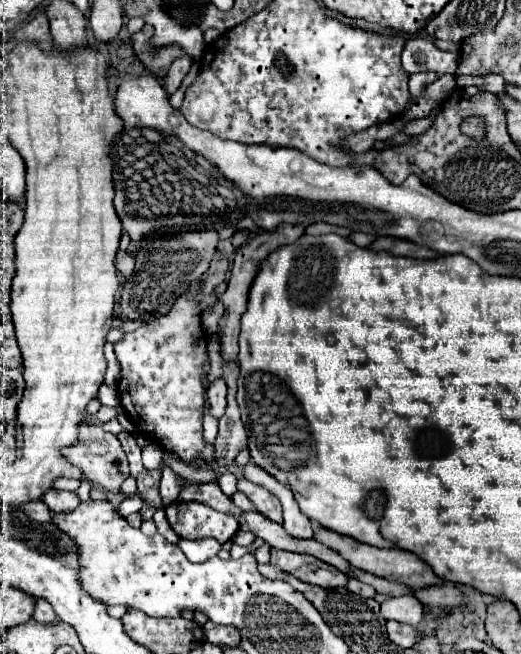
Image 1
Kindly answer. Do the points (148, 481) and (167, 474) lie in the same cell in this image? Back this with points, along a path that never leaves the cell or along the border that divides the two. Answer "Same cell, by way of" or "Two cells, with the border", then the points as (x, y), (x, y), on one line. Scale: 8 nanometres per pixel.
Two cells, with the border (161, 470), (161, 482), (159, 485), (159, 491), (160, 496), (162, 497), (163, 507)

